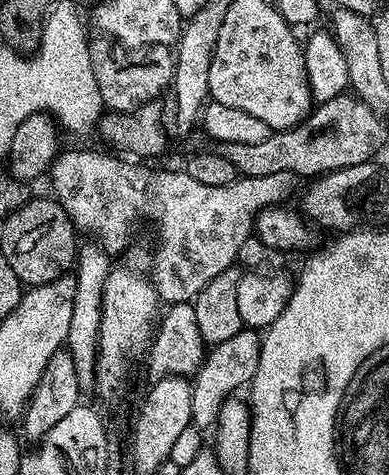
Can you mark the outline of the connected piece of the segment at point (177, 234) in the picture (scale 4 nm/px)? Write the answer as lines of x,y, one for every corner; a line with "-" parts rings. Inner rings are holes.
62,151
57,156
51,167
51,175
53,174
53,192
58,204
63,206
63,210
71,217
74,225
82,233
94,232
96,239
102,248
110,254
121,252
129,244
129,235
133,232
133,223
140,216
150,216
157,223
157,249
153,252
153,272
151,271
151,279
155,287
157,287
157,295
166,305
170,304
187,304
196,300
197,295
207,286
207,282
211,282
211,278
219,278
219,274
223,274
223,270
234,267
238,263
237,255
240,252
240,246
243,245
245,239
251,236
255,228
257,213
262,208
272,208
280,205
281,200
293,188
294,177
287,172
279,174
267,174
266,176
241,176
235,182
231,182
231,186
224,188
223,186
206,186
204,182
198,182
195,178
191,178
191,174
187,174
183,170
177,172
161,172
158,176
149,176
149,172
145,168
140,168
137,164
124,164
121,160
116,160
113,156
103,156
99,152
65,152

